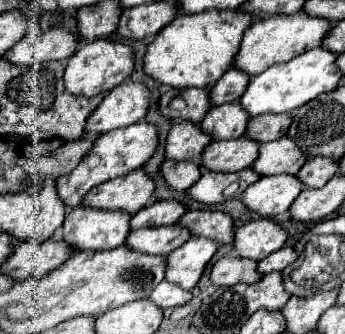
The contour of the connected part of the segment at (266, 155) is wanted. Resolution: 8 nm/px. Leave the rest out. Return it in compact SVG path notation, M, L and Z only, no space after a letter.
M282 136L280 140L260 144L260 156L252 164L252 168L262 174L296 174L304 164L308 156L298 148L298 144L292 138Z

